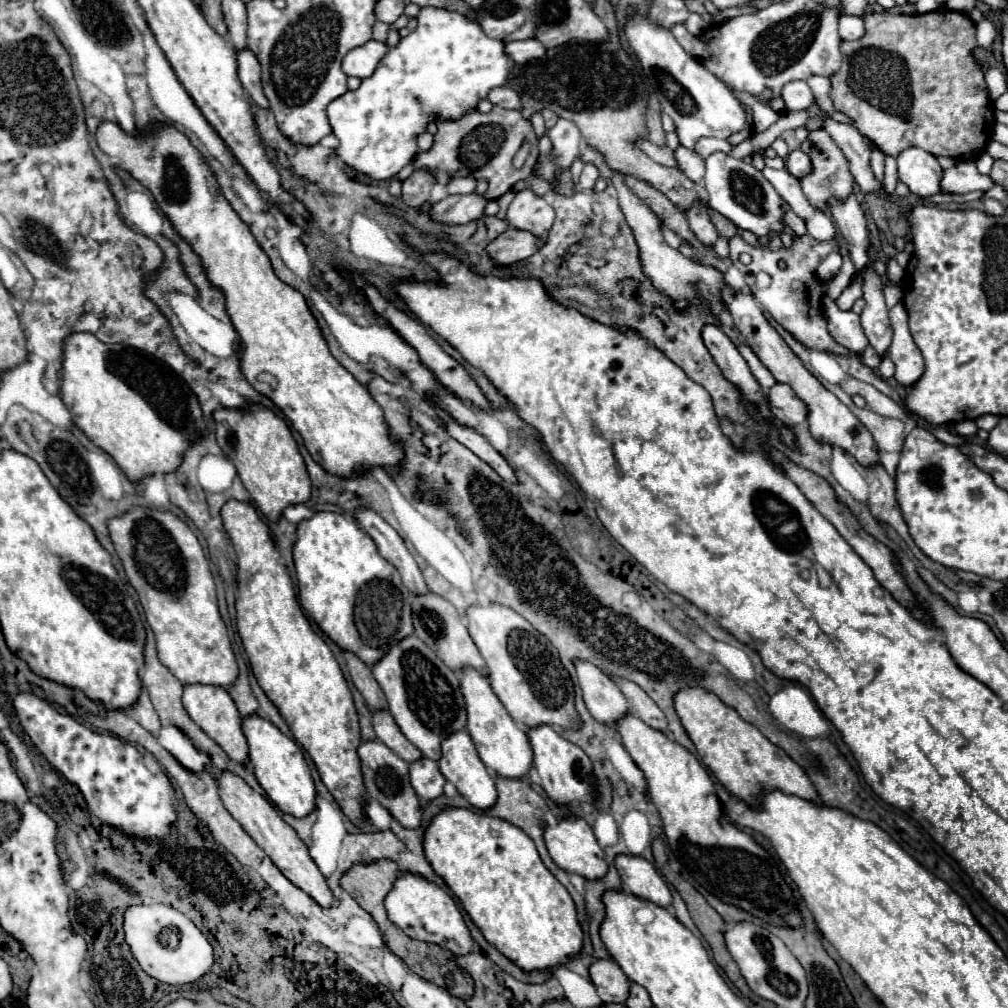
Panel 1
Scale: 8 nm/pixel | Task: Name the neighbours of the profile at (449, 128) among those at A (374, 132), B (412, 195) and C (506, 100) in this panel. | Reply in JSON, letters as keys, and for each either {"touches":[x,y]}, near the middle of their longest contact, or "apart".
{"A":{"touches":[456,118]},"B":{"touches":[431,175]},"C":{"touches":[506,108]}}

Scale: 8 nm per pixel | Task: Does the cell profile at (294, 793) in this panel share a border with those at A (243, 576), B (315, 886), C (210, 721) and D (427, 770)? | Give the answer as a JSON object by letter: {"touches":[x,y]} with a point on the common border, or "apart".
{"A":{"touches":[298,744]},"B":{"touches":[273,805]},"C":{"touches":[245,739]},"D":"apart"}

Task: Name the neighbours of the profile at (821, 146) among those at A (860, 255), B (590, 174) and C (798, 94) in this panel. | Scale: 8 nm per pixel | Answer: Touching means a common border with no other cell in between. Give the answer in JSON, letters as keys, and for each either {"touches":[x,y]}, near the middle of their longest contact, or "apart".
{"A":{"touches":[838,201]},"B":"apart","C":"apart"}

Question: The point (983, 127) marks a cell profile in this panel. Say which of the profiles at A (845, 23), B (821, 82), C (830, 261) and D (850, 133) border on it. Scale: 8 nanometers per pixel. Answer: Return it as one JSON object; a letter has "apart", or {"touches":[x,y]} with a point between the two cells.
{"A":{"touches":[862,35]},"B":{"touches":[832,102]},"C":"apart","D":{"touches":[856,129]}}

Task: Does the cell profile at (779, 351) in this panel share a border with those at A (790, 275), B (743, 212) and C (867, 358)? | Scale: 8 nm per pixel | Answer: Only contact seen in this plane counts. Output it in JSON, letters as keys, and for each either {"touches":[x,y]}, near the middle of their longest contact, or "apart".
{"A":{"touches":[758,302]},"B":"apart","C":"apart"}

